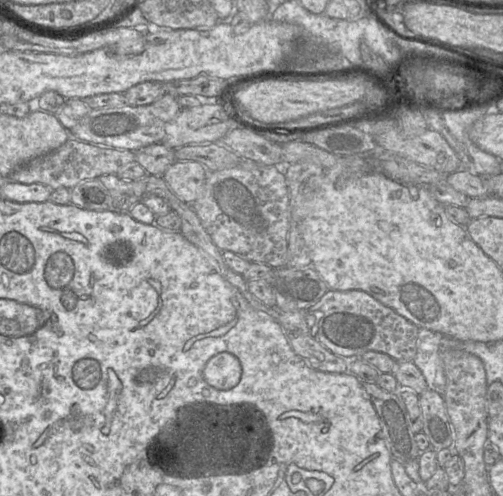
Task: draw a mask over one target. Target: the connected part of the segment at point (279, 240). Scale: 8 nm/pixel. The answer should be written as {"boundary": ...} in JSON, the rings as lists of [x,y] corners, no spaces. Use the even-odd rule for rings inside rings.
{"boundary":[[[242,161],[239,166],[208,173],[205,184],[200,191],[200,196],[191,204],[191,206],[200,219],[202,226],[205,228],[207,233],[211,236],[213,242],[221,251],[231,251],[248,260],[249,262],[267,264],[273,269],[286,266],[288,235],[290,232],[290,198],[286,178],[282,170],[282,167],[285,166],[286,165],[283,164],[268,166],[256,163],[254,161]]]}

